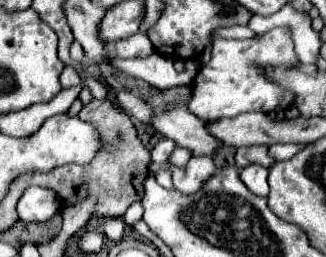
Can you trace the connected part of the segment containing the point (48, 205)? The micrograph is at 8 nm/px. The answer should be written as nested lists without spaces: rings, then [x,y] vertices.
[[[29,186],[17,204],[17,212],[23,222],[45,222],[57,210],[59,210],[57,194],[41,186]]]

